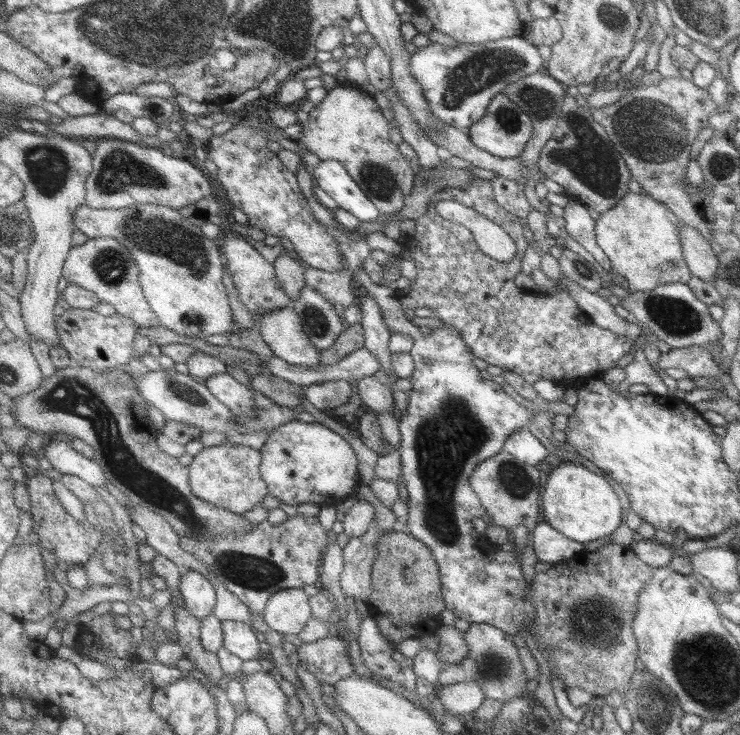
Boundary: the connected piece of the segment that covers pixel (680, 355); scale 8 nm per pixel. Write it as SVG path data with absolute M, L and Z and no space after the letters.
M689 346L672 349L666 354L661 354L658 362L658 374L666 368L680 368L688 374L688 378L714 377L722 374L715 363L711 352L706 347Z

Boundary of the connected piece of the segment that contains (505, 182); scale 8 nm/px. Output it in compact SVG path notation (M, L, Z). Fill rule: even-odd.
M500 176L490 182L493 186L493 197L496 204L499 204L506 212L518 214L522 218L528 216L532 207L528 203L524 191L520 191L516 182Z

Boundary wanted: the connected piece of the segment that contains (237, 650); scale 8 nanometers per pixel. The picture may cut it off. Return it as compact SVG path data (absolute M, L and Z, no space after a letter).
M225 621L225 647L236 656L246 660L259 659L262 642L258 638L258 631L251 624L238 621Z

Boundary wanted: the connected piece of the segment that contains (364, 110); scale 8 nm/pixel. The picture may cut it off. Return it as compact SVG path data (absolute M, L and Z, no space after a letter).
M340 83L331 90L323 102L315 106L310 113L310 120L303 125L304 135L297 141L303 150L307 148L322 161L343 162L383 213L398 213L405 209L406 199L414 192L417 172L414 172L412 164L401 151L401 145L390 140L392 126L390 126L390 120L386 118L386 114L382 112L383 109L378 106L378 102L372 96L368 96L366 92L356 90L354 86L358 86L358 84Z

